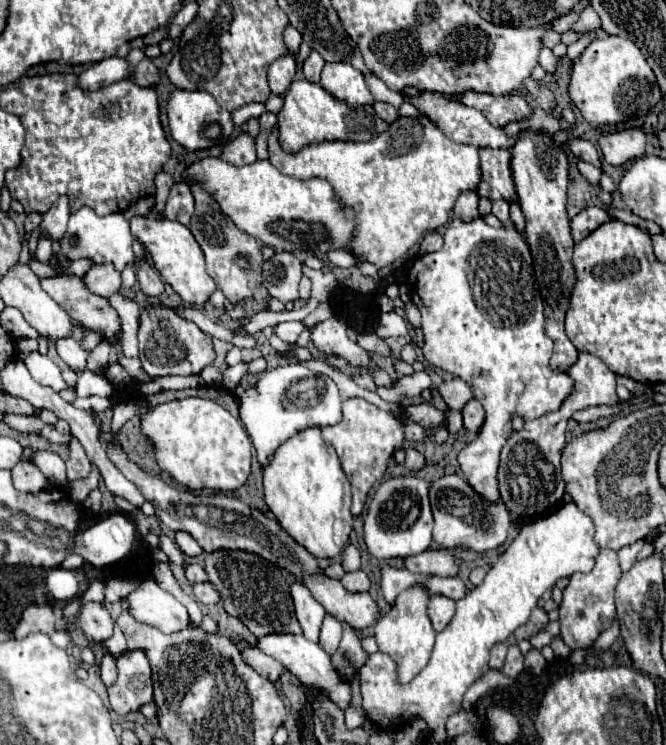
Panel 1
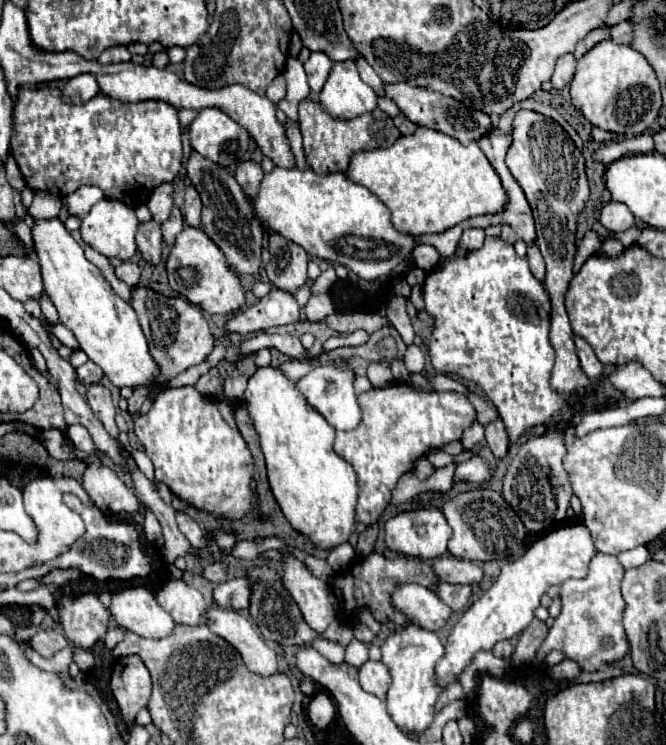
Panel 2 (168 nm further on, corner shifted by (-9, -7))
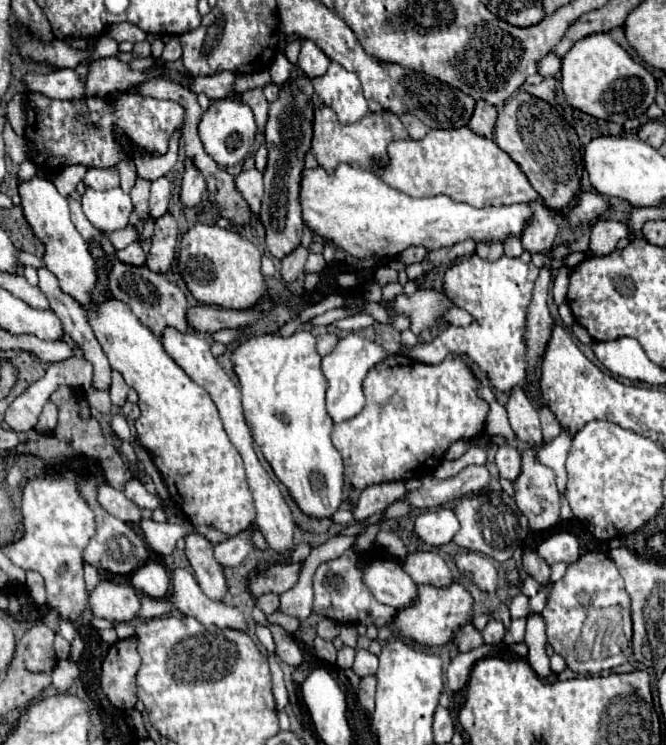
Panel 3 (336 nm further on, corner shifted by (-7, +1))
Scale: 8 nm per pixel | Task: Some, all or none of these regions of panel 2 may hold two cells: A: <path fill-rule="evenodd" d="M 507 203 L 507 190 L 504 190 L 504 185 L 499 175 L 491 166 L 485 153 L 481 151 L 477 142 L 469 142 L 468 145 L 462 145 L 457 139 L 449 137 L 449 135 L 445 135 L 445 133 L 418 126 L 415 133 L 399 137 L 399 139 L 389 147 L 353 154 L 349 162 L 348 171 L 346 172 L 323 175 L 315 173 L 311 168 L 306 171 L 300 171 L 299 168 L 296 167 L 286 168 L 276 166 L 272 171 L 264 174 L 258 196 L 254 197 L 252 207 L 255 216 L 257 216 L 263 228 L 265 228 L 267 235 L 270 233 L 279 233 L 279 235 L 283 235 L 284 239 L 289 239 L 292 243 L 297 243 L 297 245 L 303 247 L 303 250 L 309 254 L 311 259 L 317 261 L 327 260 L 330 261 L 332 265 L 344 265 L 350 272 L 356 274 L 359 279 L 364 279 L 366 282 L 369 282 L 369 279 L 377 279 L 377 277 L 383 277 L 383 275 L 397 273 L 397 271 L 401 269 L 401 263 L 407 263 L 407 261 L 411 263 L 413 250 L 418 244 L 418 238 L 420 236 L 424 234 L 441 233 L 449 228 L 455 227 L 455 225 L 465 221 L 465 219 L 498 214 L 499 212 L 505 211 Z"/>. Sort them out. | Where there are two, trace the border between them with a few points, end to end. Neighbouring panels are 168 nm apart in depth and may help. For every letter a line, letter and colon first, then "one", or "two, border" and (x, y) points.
A: two, border (343, 174), (366, 186), (381, 201), (388, 209), (396, 229), (418, 237)

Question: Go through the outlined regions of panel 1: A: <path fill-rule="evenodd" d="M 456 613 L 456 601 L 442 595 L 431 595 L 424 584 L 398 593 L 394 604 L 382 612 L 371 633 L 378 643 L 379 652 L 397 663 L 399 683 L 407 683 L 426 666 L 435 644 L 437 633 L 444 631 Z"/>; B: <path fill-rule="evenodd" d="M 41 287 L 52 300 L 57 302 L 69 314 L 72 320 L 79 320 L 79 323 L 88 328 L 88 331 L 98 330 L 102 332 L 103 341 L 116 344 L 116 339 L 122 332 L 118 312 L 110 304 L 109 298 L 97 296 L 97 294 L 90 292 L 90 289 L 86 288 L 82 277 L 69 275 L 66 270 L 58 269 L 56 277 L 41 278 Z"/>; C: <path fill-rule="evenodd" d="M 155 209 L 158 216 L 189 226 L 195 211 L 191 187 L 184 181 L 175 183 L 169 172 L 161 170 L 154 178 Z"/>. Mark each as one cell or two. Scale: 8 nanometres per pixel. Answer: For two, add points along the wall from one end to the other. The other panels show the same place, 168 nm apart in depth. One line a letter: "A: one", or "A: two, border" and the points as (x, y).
A: two, border (431, 595), (427, 605), (427, 613), (431, 626), (437, 632)
B: one
C: two, border (174, 182), (170, 186), (162, 215)

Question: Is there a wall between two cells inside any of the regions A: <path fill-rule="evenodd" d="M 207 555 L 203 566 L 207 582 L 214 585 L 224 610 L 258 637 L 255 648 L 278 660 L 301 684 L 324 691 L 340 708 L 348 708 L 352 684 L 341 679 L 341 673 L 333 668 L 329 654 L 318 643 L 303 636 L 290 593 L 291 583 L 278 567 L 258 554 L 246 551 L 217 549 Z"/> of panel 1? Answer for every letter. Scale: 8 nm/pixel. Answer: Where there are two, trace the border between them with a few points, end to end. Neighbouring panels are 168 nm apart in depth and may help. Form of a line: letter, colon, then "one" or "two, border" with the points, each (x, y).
A: two, border (301, 633), (275, 632), (266, 633), (258, 637)

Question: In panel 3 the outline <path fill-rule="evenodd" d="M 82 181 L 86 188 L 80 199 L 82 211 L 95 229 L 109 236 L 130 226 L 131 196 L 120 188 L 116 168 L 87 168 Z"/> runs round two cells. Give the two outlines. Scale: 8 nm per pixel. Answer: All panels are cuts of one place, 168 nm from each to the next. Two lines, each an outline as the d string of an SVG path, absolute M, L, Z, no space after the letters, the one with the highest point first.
M87 168L87 172L85 172L82 181L85 184L85 188L94 189L96 191L120 188L120 178L116 168Z
M86 188L80 202L85 218L102 234L109 236L130 226L129 217L134 211L131 196L121 188L105 191Z

